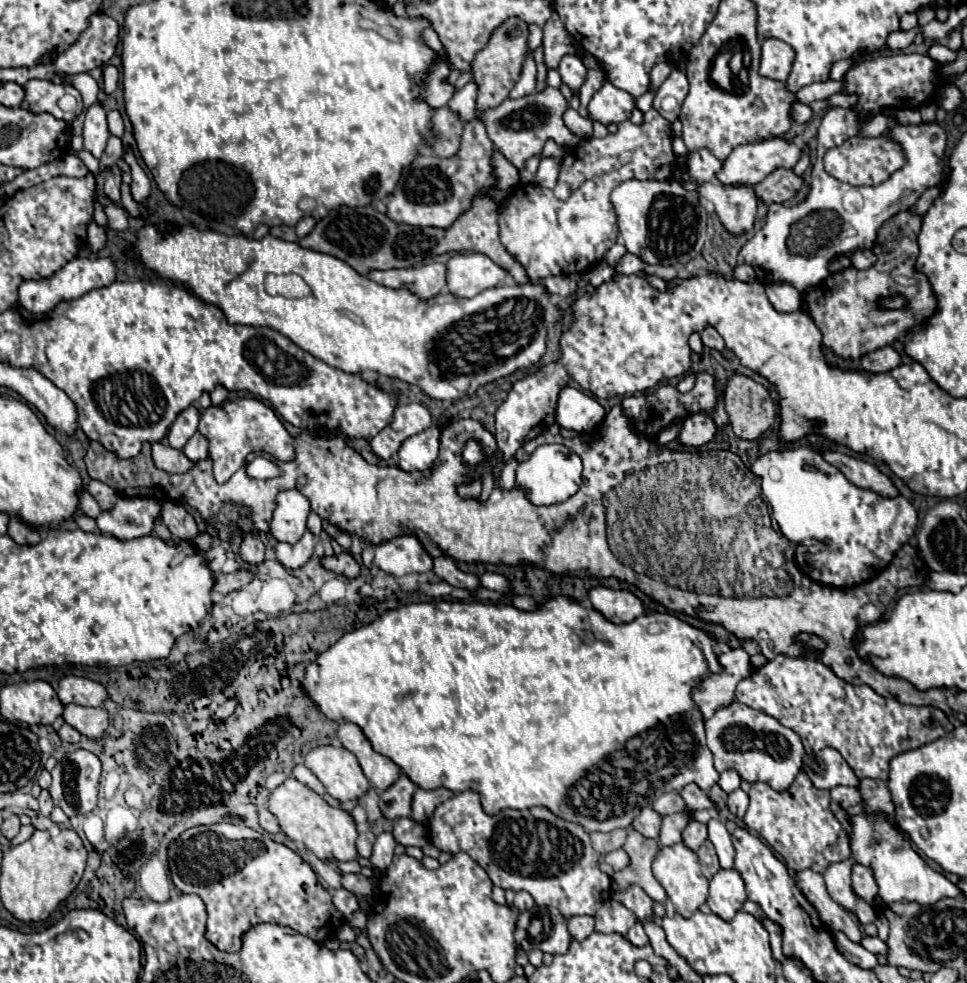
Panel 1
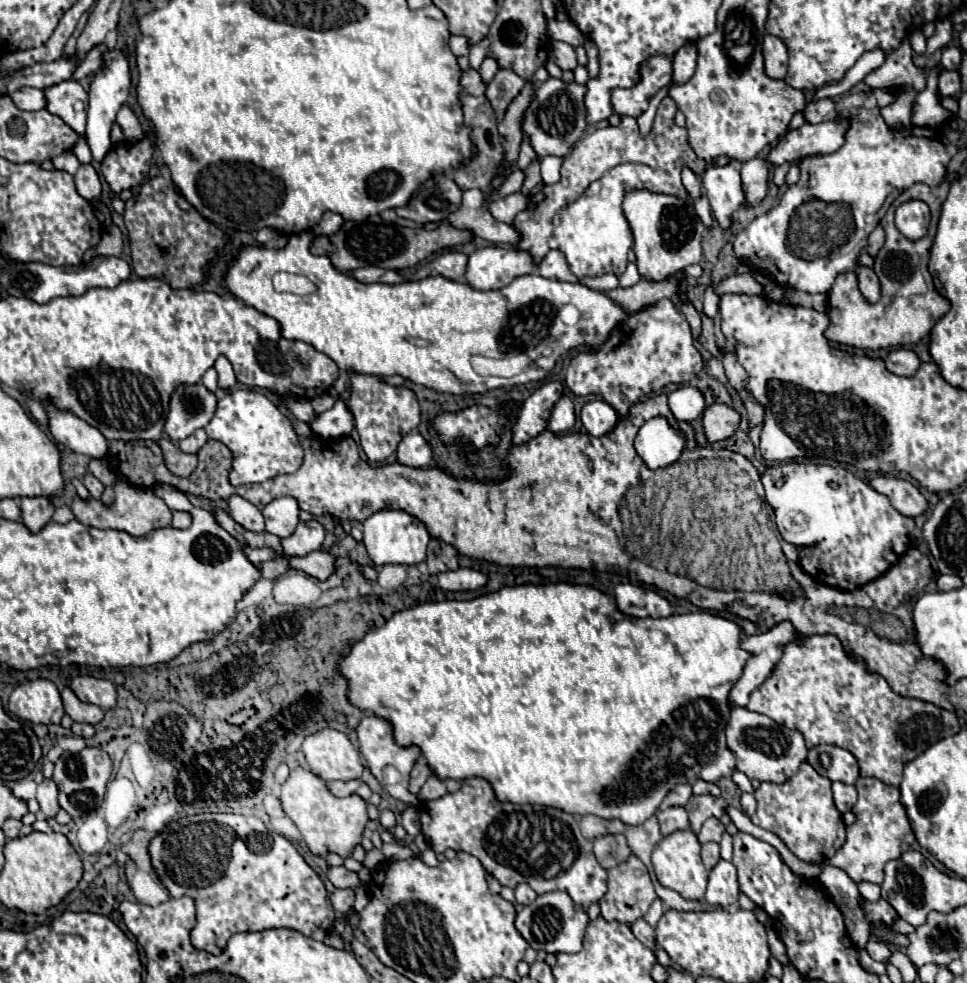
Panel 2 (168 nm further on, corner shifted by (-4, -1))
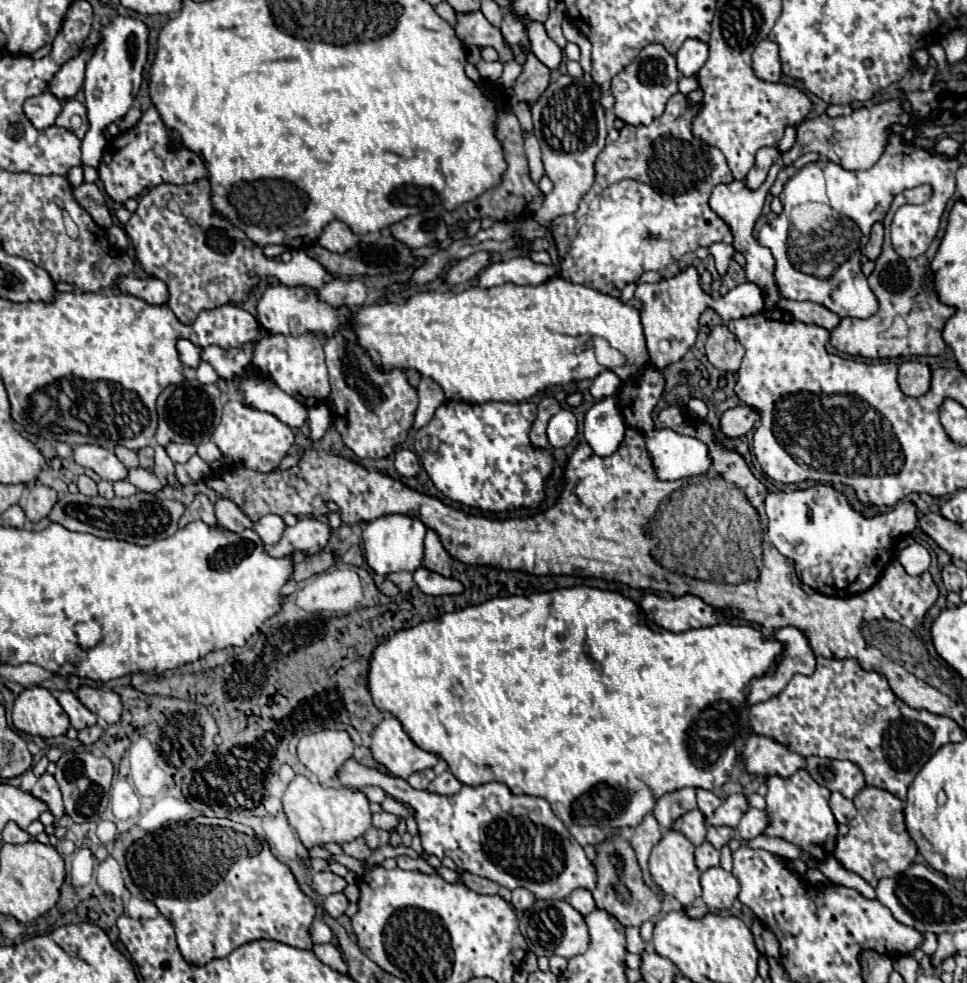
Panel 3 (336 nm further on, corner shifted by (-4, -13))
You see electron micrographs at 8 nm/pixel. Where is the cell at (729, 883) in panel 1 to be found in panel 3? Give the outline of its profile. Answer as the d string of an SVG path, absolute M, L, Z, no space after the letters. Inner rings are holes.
M721 866L709 868L701 874L701 888L701 898L709 910L729 910L739 894L735 876L731 872L725 872Z

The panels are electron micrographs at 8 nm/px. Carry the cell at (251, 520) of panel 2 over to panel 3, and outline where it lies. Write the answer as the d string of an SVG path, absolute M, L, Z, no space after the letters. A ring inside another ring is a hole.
M219 498L219 500L215 500L213 508L215 508L217 522L223 528L227 528L231 532L241 532L245 528L253 528L253 522L239 510L239 506L235 502L229 502L227 498Z

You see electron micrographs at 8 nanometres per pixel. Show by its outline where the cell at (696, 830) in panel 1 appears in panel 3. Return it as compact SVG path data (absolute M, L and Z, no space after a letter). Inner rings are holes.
M709 826L707 840L709 840L717 850L721 850L721 846L725 846L725 844L733 838L735 832L737 832L737 830L735 830L735 828L729 828L729 826Z

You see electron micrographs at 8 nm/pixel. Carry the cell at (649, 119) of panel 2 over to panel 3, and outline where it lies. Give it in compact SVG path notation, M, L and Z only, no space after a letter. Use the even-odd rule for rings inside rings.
M681 76L679 78L679 92L681 94L689 94L689 92L693 92L693 90L697 90L699 86L697 86L697 76Z

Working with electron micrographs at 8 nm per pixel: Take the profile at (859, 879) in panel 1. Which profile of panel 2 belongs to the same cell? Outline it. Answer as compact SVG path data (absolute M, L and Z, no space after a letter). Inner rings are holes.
M861 776L855 788L859 792L859 800L853 806L857 822L847 828L845 844L833 858L827 860L827 864L843 868L855 884L859 882L881 884L885 864L893 858L899 858L905 850L909 850L909 846L915 842L915 834L909 826L905 808L899 802L899 790L895 786L883 784L877 778Z

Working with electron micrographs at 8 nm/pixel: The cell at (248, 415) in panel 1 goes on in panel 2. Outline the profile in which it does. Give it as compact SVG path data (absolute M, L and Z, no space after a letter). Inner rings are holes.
M229 390L217 404L213 420L205 426L209 438L223 442L233 456L233 468L229 470L229 482L233 486L265 482L279 474L291 474L299 470L303 460L303 448L287 416L255 390Z

